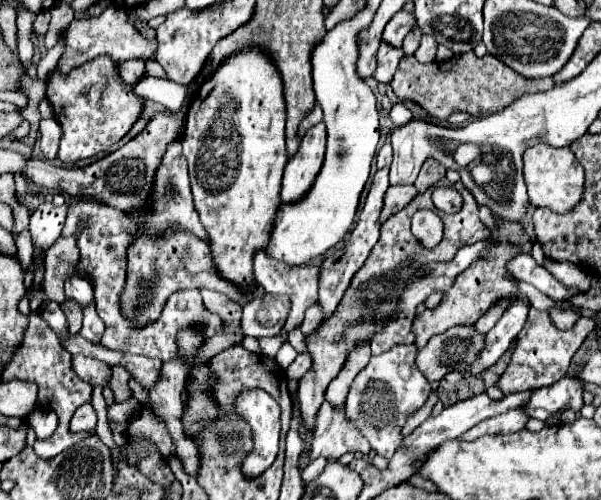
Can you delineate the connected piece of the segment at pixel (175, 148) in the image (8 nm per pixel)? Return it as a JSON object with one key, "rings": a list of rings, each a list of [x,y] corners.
{"rings":[[[173,141],[167,147],[167,153],[163,157],[161,167],[157,169],[155,175],[155,185],[153,185],[153,197],[151,197],[151,205],[149,205],[151,213],[145,215],[145,229],[153,235],[163,235],[169,229],[173,229],[175,225],[183,225],[185,229],[189,229],[193,235],[197,235],[199,239],[207,241],[207,235],[203,231],[203,225],[199,221],[199,215],[195,211],[193,205],[193,195],[191,195],[191,187],[189,187],[189,175],[187,175],[187,159],[181,153],[181,143]]]}

